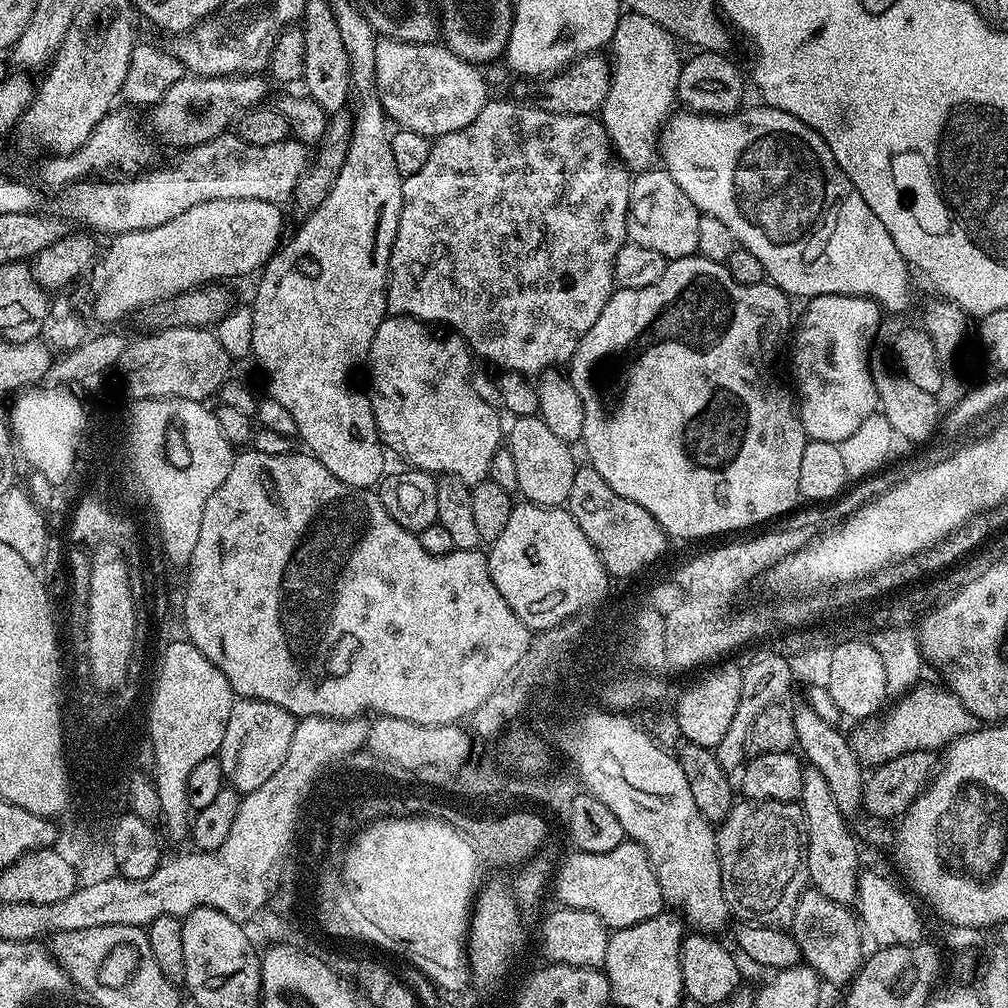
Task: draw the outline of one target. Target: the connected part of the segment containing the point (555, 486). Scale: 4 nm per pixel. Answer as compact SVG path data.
M539 415L518 416L511 421L512 429L506 432L506 447L510 454L514 454L514 466L518 473L518 492L527 503L541 504L543 508L558 508L567 505L570 486L574 486L574 474L578 467L578 461L572 457L569 441L556 437L550 426L542 422Z

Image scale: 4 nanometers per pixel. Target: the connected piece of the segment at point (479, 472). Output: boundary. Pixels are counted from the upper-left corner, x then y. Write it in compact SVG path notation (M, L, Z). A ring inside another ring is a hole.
M389 315L378 326L378 334L374 334L374 342L370 342L366 369L368 368L369 386L367 385L367 387L370 389L372 398L374 422L378 426L380 438L385 449L392 451L393 448L402 459L409 460L409 462L412 463L409 465L411 465L413 469L439 474L440 476L453 476L454 478L458 478L464 484L471 486L480 484L483 480L488 479L490 462L494 458L494 454L502 446L502 428L500 432L501 413L497 411L497 409L490 407L486 402L482 402L482 398L478 398L478 394L474 394L470 379L470 363L468 364L468 356L470 357L470 349L468 345L465 344L464 339L457 336L455 332L445 330L440 326L433 326L423 320L415 320L413 316Z

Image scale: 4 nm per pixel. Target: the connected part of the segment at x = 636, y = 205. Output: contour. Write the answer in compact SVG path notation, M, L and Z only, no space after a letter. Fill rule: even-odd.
M663 167L653 172L640 172L631 177L632 189L628 199L628 240L650 250L658 250L670 262L697 255L698 222L701 212L686 198L678 184Z

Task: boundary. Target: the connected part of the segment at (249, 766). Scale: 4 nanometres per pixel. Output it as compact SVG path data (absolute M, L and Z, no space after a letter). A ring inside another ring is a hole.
M238 698L233 701L218 753L225 781L237 792L256 791L279 770L288 754L297 719L274 703Z

